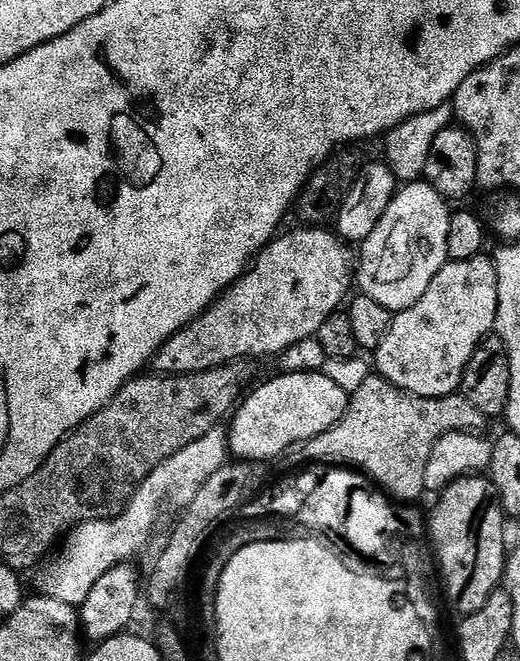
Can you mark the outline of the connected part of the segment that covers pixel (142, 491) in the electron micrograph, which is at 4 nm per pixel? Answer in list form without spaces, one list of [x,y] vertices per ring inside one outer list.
[[[220,426],[209,430],[202,438],[190,442],[190,446],[178,450],[178,454],[166,458],[166,462],[159,464],[138,486],[138,490],[119,516],[114,516],[110,520],[87,520],[84,524],[77,524],[72,529],[67,537],[68,545],[64,548],[64,560],[58,561],[56,568],[50,569],[41,578],[39,591],[50,598],[58,598],[58,602],[83,606],[86,602],[86,594],[90,594],[90,590],[94,590],[94,582],[98,582],[98,578],[102,578],[102,574],[106,574],[106,570],[132,562],[132,559],[151,542],[152,531],[155,530],[156,523],[160,520],[160,511],[163,510],[168,496],[180,496],[179,503],[181,505],[194,502],[194,494],[198,494],[198,490],[202,490],[202,482],[206,482],[206,478],[210,478],[210,474],[214,474],[214,470],[229,463],[229,460],[228,433]]]

